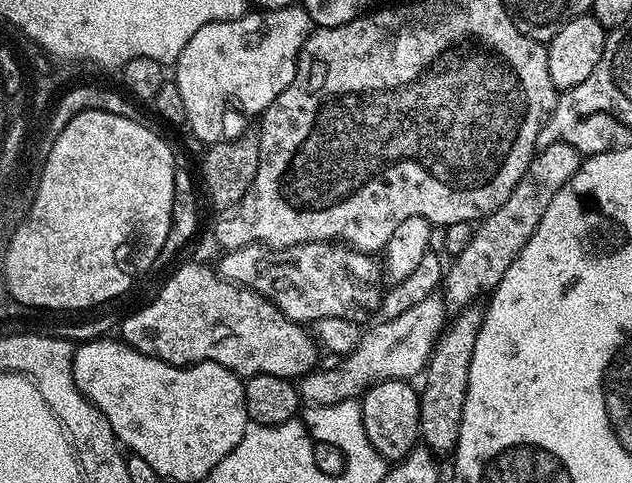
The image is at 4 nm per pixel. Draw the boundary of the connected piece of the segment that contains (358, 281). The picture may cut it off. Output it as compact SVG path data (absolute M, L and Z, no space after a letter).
M334 242L302 243L296 247L271 250L261 243L238 247L224 254L217 270L230 283L264 295L294 323L314 324L327 317L363 321L370 311L378 312L384 292L379 289L381 263L374 254L348 249Z

